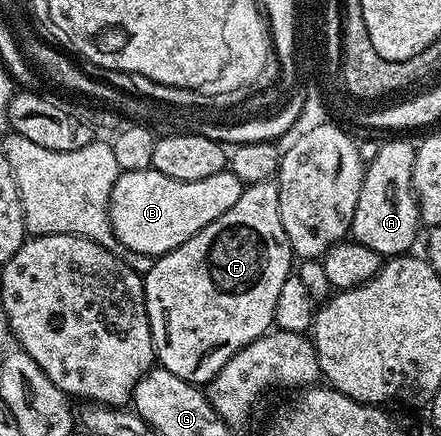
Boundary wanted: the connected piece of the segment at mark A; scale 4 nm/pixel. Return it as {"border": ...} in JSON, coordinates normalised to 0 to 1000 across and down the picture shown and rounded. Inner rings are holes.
{"border":[[[880,323],[862,333],[857,356],[832,372],[821,411],[821,438],[812,438],[812,475],[803,475],[803,502],[794,528],[796,550],[857,576],[864,589],[905,589],[923,583],[943,553],[943,532],[957,525],[952,502],[952,463],[934,427],[934,394],[943,362],[943,333],[925,323]]]}

